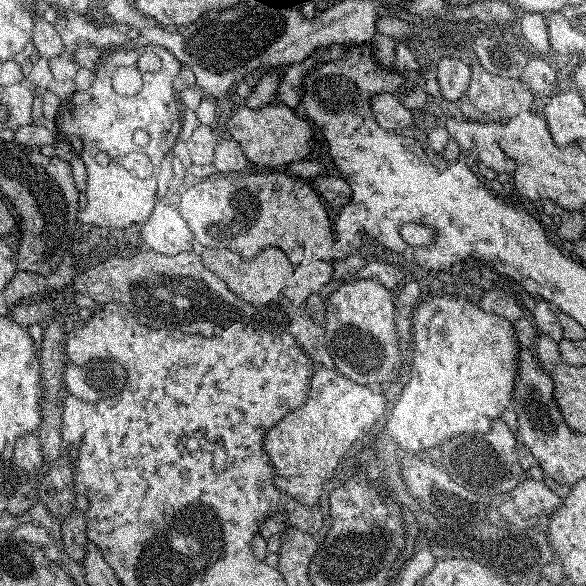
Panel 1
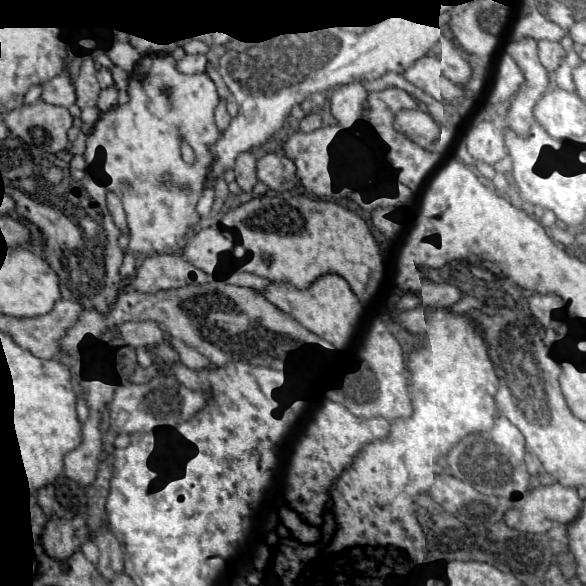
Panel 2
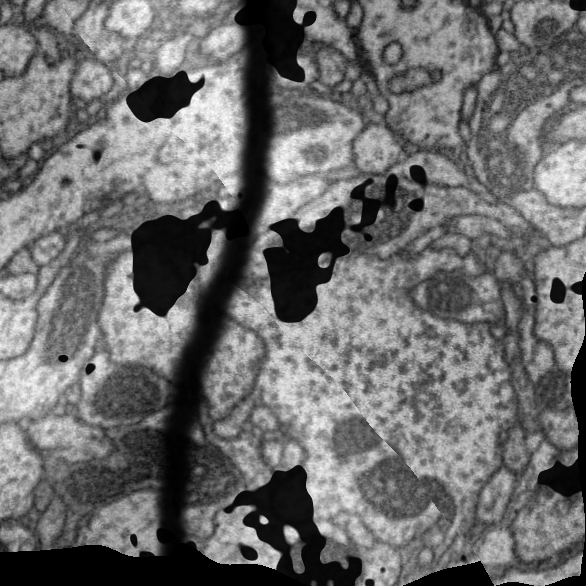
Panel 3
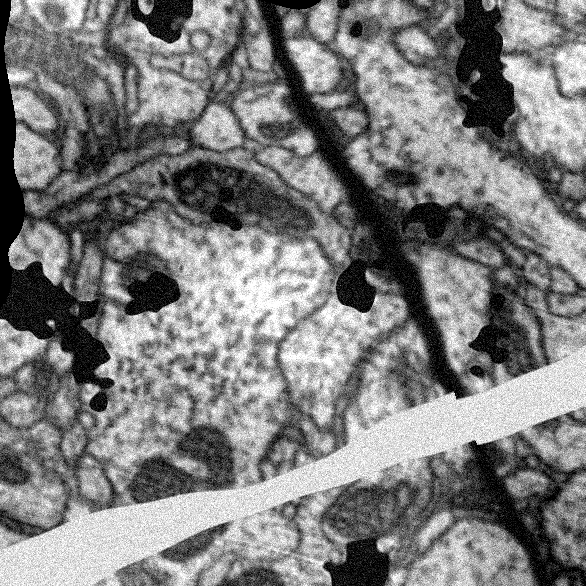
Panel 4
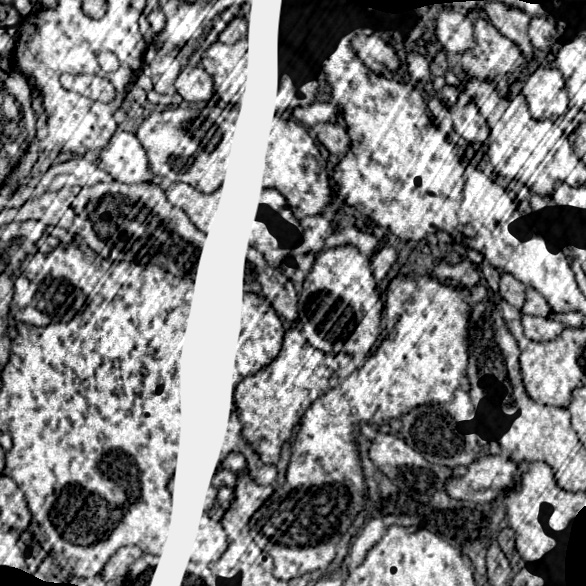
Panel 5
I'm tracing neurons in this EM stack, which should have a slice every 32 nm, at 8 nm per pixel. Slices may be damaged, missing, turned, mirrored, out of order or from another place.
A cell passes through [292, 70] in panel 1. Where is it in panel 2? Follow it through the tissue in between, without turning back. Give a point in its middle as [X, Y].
[346, 103]

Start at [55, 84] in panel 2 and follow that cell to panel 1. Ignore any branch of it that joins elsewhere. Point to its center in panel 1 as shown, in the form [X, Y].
[7, 74]

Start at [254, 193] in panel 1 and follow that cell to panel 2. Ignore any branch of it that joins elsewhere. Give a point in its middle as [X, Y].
[290, 241]

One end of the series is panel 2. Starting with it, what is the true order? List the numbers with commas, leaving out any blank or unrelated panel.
2, 3, 5, 4, 1

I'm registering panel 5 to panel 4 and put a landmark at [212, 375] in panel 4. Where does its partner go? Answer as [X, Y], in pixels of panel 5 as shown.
[121, 397]

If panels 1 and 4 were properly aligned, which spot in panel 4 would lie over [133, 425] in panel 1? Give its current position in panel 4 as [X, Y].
[145, 348]

